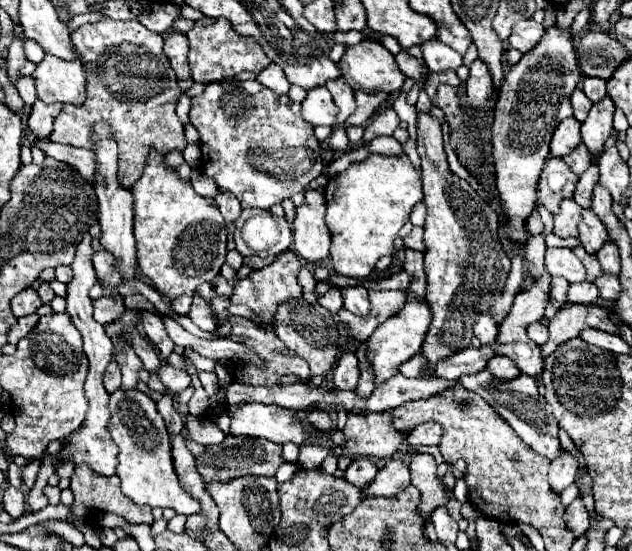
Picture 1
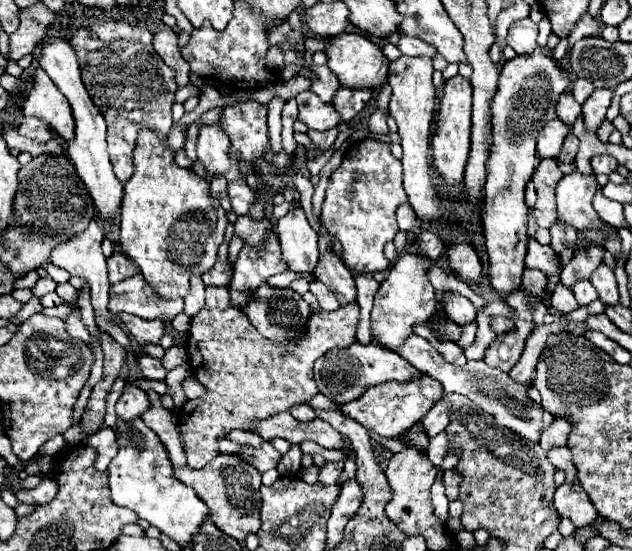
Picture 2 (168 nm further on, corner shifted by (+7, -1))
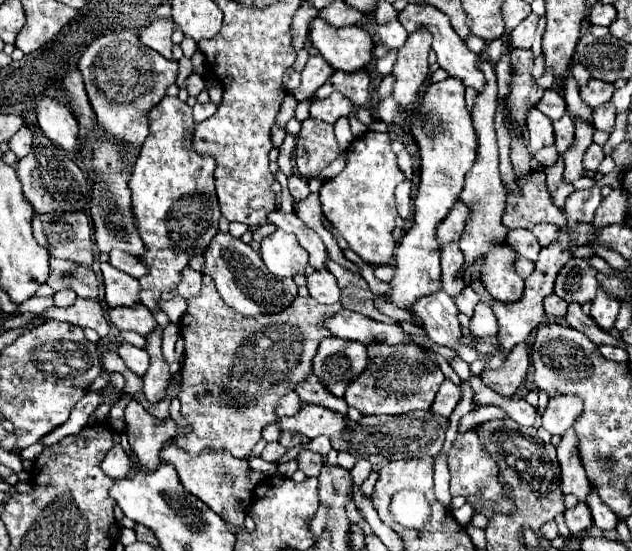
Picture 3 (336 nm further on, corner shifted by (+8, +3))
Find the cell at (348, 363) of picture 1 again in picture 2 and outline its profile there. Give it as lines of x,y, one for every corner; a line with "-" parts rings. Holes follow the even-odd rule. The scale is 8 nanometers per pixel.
358,341
352,343
348,349
332,349
326,351
314,365
314,379
318,383
318,389
322,395
328,395
328,399
336,399
336,403
346,403
352,399
358,399
368,387
386,383
386,381
408,381
422,375
416,371
406,359
402,359
394,351
384,351
384,347
376,343
362,345

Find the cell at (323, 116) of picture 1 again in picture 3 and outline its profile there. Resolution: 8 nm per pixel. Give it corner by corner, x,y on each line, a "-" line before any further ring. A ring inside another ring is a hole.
331,93
325,99
315,99
309,103
309,111
313,119
321,119
325,123
335,123
339,117
349,115
353,111
351,101
345,95
339,93

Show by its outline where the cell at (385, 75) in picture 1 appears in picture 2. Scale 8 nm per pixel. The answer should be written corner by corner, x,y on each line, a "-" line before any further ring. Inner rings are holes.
344,33
336,35
336,39
330,39
330,43
324,49
328,57
328,67
332,73
338,77
342,87
350,89
370,89
370,87
380,87
388,79
388,59
382,55
382,49
374,45
366,35
362,33

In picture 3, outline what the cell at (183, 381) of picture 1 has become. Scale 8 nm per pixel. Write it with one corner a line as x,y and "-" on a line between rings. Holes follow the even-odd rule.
119,343
117,353
135,375
139,375
139,377
145,375
147,367
149,367
149,353
145,349
139,349
139,347
129,345
129,343

